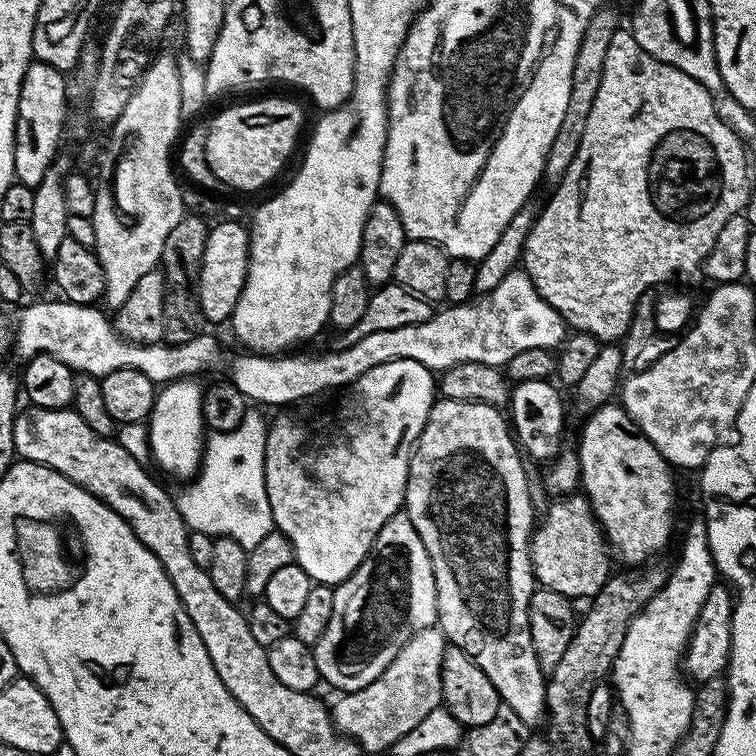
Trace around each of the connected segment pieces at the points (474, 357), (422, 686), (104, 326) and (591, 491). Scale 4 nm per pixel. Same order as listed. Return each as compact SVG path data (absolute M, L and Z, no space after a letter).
M523 270L510 271L494 290L484 295L477 295L475 299L466 304L453 304L451 306L444 306L444 309L433 311L432 317L426 322L418 322L418 326L397 326L394 330L378 330L375 334L368 334L366 338L360 338L358 342L353 344L344 344L338 352L312 352L309 356L292 356L296 354L243 354L244 356L236 356L228 364L227 375L230 377L232 384L238 386L238 390L242 390L242 394L250 402L256 400L260 404L273 404L274 407L280 408L283 404L296 404L299 400L308 400L311 396L320 396L327 388L337 388L343 390L348 385L353 384L358 378L362 378L362 374L366 374L366 370L374 370L374 366L382 366L382 362L394 362L402 358L410 358L410 362L422 362L422 366L431 368L433 373L442 374L448 368L458 366L462 362L482 362L489 364L495 368L507 366L510 358L514 358L514 354L522 354L522 350L538 350L539 348L551 348L553 350L559 349L560 345L566 339L566 325L564 319L560 317L560 312L554 310L554 306L550 306L550 302L546 302L546 298L542 298L538 294L538 290L532 285L532 280L528 277L528 273Z
M433 626L414 634L410 638L410 642L406 642L406 646L402 646L402 650L398 650L394 662L390 662L390 666L386 666L386 670L382 670L382 674L378 674L378 678L374 678L374 682L370 682L370 686L362 686L362 690L346 692L335 697L336 705L333 703L330 711L332 720L336 723L336 729L343 736L348 736L354 743L359 744L365 753L387 753L391 750L394 742L398 742L398 738L410 734L410 730L414 730L414 726L418 726L418 722L422 722L422 718L426 718L426 714L430 714L430 710L441 707L442 678L440 675L442 674L442 658L445 647L444 634L439 627Z
M63 298L55 299L40 300L37 304L25 303L19 309L19 311L21 310L20 317L16 320L16 352L21 358L49 352L54 358L58 358L58 362L66 362L66 366L70 366L73 373L97 378L103 378L114 370L142 370L142 374L146 374L146 378L150 378L153 384L157 386L171 384L173 380L199 377L199 372L208 372L211 368L218 367L224 360L224 352L220 349L219 342L211 334L190 338L190 342L182 342L181 344L169 344L167 342L135 344L122 339L116 332L113 321L109 317L107 320L99 312L99 307L90 304L71 304L69 300Z
M609 402L603 404L601 408L596 409L585 420L588 421L585 422L584 429L580 432L580 444L578 443L578 451L580 454L580 483L582 485L583 495L587 496L588 501L592 503L592 508L596 512L596 520L604 530L604 539L607 540L608 547L614 553L615 559L617 561L620 559L624 563L621 565L624 566L647 565L653 558L659 557L656 555L672 540L672 523L676 520L675 514L672 513L676 508L676 484L672 481L672 475L674 475L673 469L670 467L668 461L662 458L662 454L658 454L658 450L645 436L641 436L639 431L633 430L631 427L628 427L629 429L624 428L624 424L627 425L629 423L629 418L619 403Z

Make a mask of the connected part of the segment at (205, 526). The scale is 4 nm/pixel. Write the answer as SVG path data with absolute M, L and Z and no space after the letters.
M249 410L242 426L229 432L212 432L204 441L200 471L183 485L184 493L175 497L182 518L193 532L213 538L234 538L238 546L253 548L274 530L270 498L266 498L264 455L269 421L260 410Z

